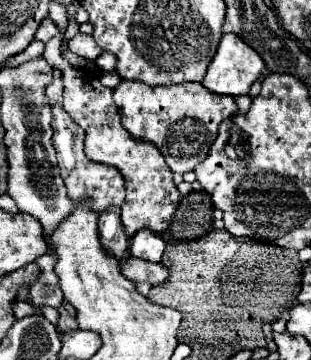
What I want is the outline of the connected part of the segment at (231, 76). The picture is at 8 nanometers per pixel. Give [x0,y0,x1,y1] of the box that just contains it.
[202,34,266,94]

